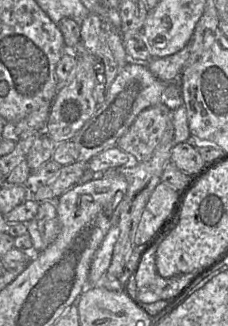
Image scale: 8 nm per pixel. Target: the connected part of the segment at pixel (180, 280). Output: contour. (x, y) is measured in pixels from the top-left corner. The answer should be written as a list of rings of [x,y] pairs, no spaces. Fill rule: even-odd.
[[[160,242],[144,254],[135,272],[137,303],[174,300],[199,276],[199,272],[191,272],[171,278],[161,277],[155,264],[159,244]]]

